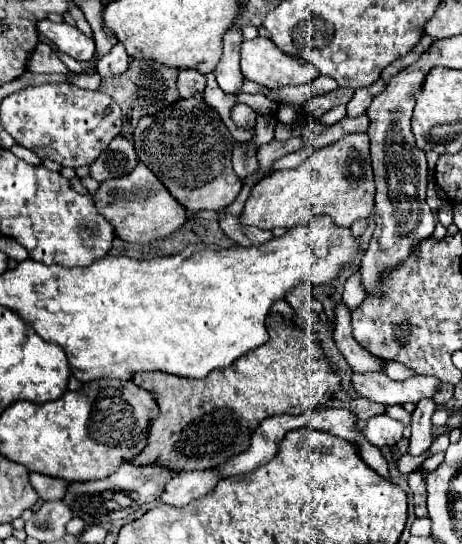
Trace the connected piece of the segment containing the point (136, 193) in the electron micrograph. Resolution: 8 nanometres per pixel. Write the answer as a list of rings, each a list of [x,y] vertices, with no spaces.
[[[141,162],[131,174],[103,182],[93,200],[97,210],[107,220],[111,220],[115,234],[133,244],[147,244],[151,240],[165,238],[173,234],[187,220],[187,210],[167,192],[167,188],[159,182],[159,178]]]

